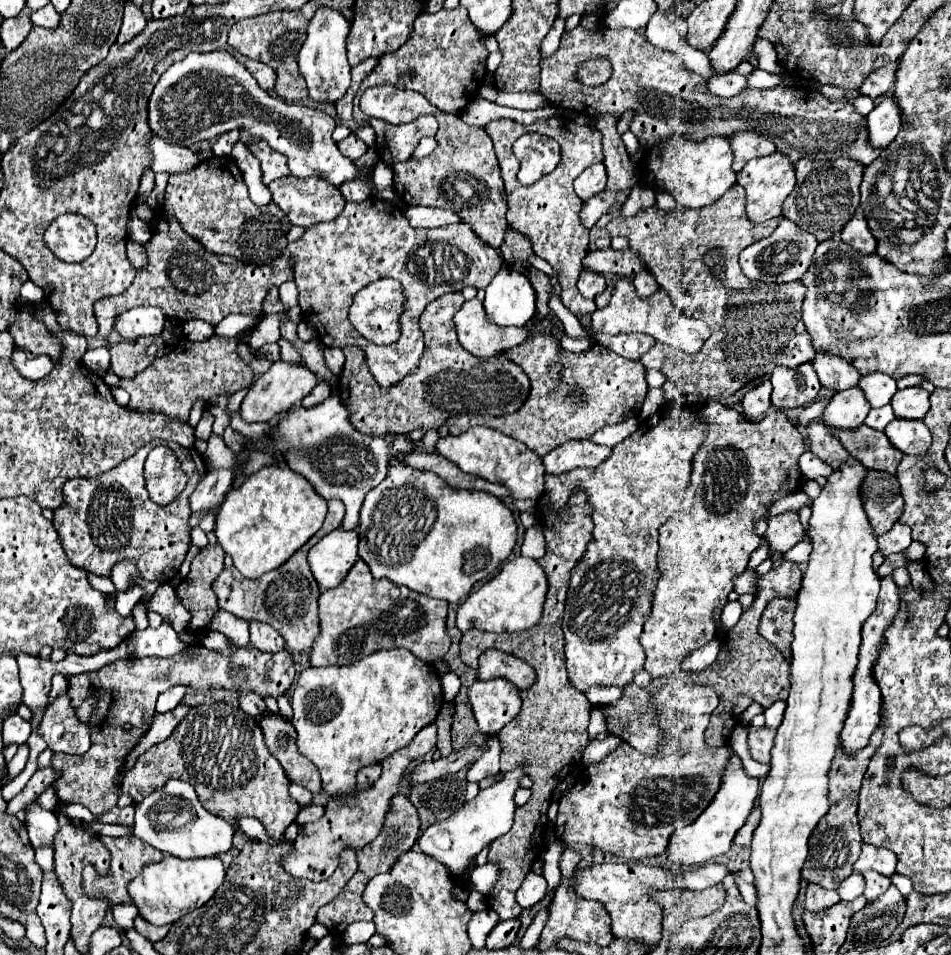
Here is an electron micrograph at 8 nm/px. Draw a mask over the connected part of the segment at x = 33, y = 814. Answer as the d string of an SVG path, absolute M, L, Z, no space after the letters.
M36 804L26 806L26 810L28 810L28 816L26 816L24 824L28 828L28 836L30 836L32 846L34 848L42 848L42 846L54 848L54 838L60 830L56 816Z

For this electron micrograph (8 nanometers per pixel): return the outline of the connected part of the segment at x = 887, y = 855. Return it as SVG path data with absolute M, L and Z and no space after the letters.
M862 844L862 852L854 864L854 870L858 874L862 874L864 870L876 870L884 876L892 876L896 872L896 854L872 844Z

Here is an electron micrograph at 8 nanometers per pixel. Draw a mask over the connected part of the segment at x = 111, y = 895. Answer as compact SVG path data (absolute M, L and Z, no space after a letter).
M98 836L100 842L108 848L112 860L110 860L110 870L108 874L98 874L98 870L94 868L94 864L88 864L82 872L82 888L86 892L86 896L92 898L106 898L108 906L114 908L116 904L134 904L132 896L128 894L128 884L136 878L136 874L142 872L144 864L148 866L150 862L160 862L164 858L164 854L144 842L140 842L136 836L120 836L120 838L112 838L112 836Z

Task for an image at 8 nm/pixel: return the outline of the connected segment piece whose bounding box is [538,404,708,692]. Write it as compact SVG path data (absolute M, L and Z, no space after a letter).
M666 404L662 406L652 418L644 420L638 430L622 440L618 446L612 448L612 454L596 468L576 468L572 472L566 472L566 474L560 474L560 476L548 476L545 474L545 488L544 494L538 500L538 508L542 508L542 504L549 502L556 508L564 508L566 502L568 502L568 496L582 484L582 488L588 492L588 498L590 498L590 504L594 506L594 532L592 532L592 540L588 542L588 548L580 560L580 564L572 570L572 578L570 578L570 590L568 590L568 596L566 596L566 612L564 612L564 636L566 636L566 666L568 666L568 684L580 692L586 692L586 688L592 688L592 686L618 686L618 688L624 688L628 686L634 676L644 668L644 648L640 644L640 634L642 634L642 626L644 622L648 620L650 616L650 608L652 608L652 592L654 592L654 586L656 586L656 580L658 580L658 568L656 568L656 554L658 554L658 528L680 508L682 500L684 500L684 494L686 494L686 488L690 484L690 474L692 474L692 458L694 454L698 452L698 448L702 446L702 442L708 438L708 422L702 420L700 416L700 406L698 404L680 404L676 408L672 408L672 404Z

